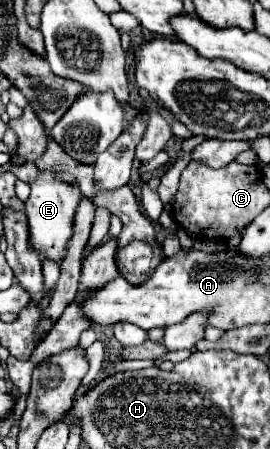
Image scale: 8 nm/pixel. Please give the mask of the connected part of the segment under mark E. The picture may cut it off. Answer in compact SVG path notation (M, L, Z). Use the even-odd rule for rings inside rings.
M40 171L30 185L30 197L24 201L24 213L28 217L28 247L40 253L44 259L62 265L66 257L66 247L72 237L72 223L78 201L82 201L82 193L76 185L66 183L56 177L56 171Z

